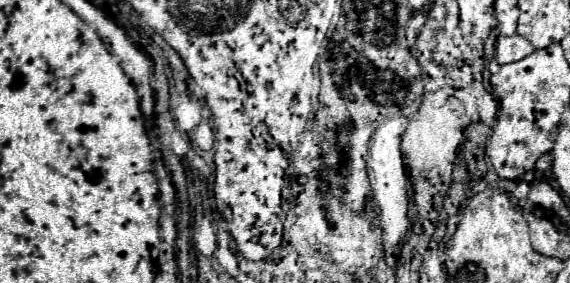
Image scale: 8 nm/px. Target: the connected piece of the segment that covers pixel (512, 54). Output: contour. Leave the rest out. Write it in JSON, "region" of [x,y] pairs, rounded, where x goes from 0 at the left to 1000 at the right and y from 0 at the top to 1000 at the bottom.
{"region":[[[905,117],[905,124],[895,124],[895,131],[877,131],[867,180],[870,180],[867,208],[874,223],[891,223],[891,216],[919,208],[926,187],[937,180],[937,166]]]}

